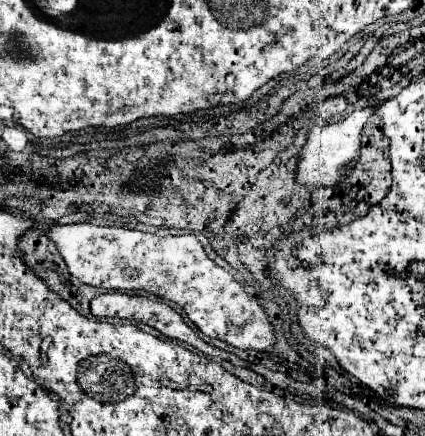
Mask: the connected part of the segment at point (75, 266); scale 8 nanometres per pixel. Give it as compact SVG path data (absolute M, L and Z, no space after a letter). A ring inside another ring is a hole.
M69 224L47 228L47 236L57 244L71 276L83 284L107 290L145 290L177 302L203 334L241 350L269 352L275 346L277 334L265 308L205 254L193 234L157 236L115 226Z

